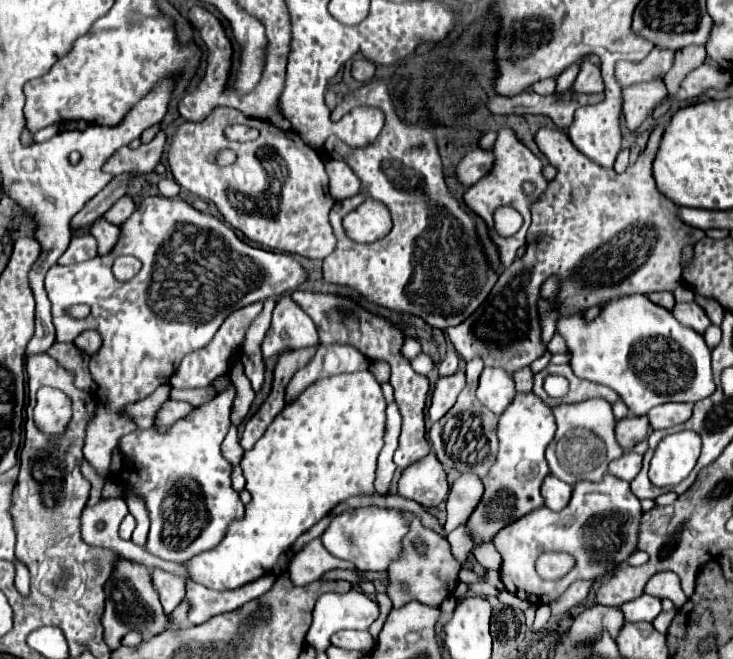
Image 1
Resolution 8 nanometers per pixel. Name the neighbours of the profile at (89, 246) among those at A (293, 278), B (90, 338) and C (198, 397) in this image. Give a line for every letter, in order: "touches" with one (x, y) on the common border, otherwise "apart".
A: touches (77, 263)
B: apart
C: apart

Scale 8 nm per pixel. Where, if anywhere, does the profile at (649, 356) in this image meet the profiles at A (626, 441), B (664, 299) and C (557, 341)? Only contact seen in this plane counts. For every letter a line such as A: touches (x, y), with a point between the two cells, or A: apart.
A: touches (638, 414)
B: touches (658, 304)
C: touches (564, 339)

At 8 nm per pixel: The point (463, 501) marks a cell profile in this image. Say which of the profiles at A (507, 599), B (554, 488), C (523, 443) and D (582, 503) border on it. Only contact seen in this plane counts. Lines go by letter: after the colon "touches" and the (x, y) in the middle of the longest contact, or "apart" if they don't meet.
A: apart
B: apart
C: touches (477, 503)
D: apart

